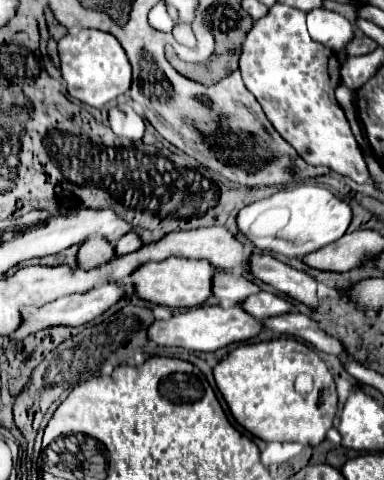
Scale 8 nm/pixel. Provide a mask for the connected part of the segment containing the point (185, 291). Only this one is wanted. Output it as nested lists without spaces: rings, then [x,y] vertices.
[[[164,259],[164,261],[148,261],[136,267],[128,283],[134,287],[136,295],[148,303],[156,305],[166,305],[172,309],[190,309],[202,305],[210,295],[212,295],[212,273],[214,267],[204,261],[194,261],[194,259]]]

